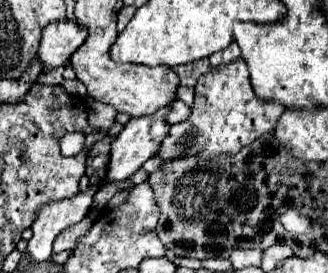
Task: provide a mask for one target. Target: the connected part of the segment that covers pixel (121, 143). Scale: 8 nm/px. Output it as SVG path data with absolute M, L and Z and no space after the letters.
M167 107L159 109L157 113L153 113L149 117L133 117L133 119L129 119L129 123L123 127L123 131L111 143L111 157L109 157L107 175L105 175L103 183L117 183L117 181L129 179L135 171L141 169L141 165L147 159L153 157L153 153L159 151L161 141L169 133L169 125L165 123L165 113L167 113Z

